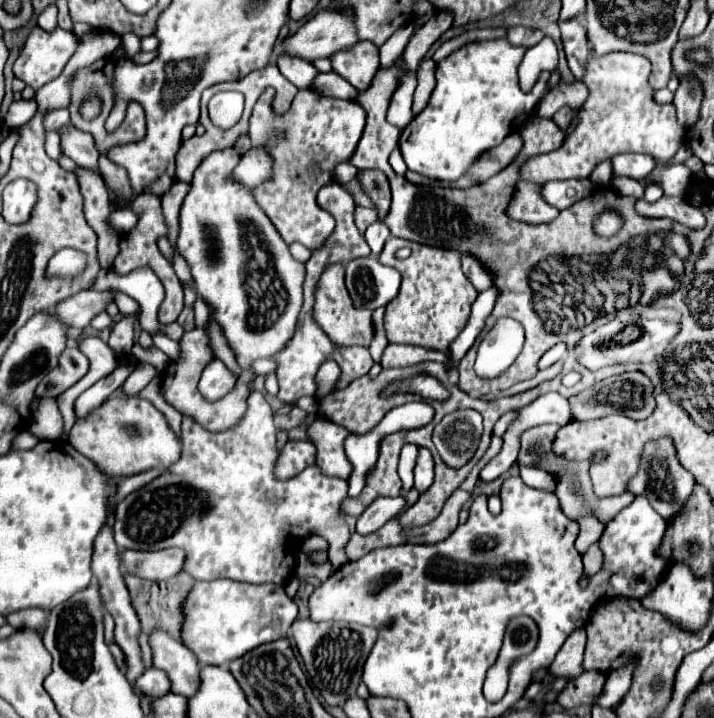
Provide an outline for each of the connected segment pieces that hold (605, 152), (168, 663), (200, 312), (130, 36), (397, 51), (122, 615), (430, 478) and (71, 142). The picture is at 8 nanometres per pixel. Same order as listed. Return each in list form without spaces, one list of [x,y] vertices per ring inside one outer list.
[[[608,53],[606,57],[590,57],[584,83],[590,89],[590,97],[586,105],[582,105],[580,111],[576,111],[576,117],[580,119],[574,133],[564,141],[564,147],[558,151],[552,151],[552,165],[562,165],[562,179],[582,179],[590,177],[592,169],[612,157],[612,153],[650,153],[652,157],[658,157],[658,169],[650,173],[650,177],[644,181],[660,183],[664,187],[664,195],[686,195],[692,187],[692,171],[686,165],[672,165],[666,167],[666,161],[672,159],[684,139],[684,129],[676,121],[676,109],[672,103],[658,105],[654,103],[654,91],[648,85],[650,75],[650,61],[636,53]]]
[[[156,629],[150,635],[150,645],[154,649],[154,667],[168,673],[172,691],[192,697],[200,687],[200,665],[196,655],[168,633],[162,633],[162,629]]]
[[[197,298],[193,306],[193,311],[195,326],[205,326],[209,317],[209,309],[207,304],[201,298]]]
[[[126,33],[121,36],[122,44],[124,45],[126,56],[131,57],[140,53],[140,38],[133,33]]]
[[[414,23],[406,25],[406,29],[402,29],[402,33],[396,33],[394,37],[390,37],[390,41],[386,41],[386,45],[380,47],[380,63],[382,63],[380,67],[382,69],[390,67],[394,63],[394,59],[404,53],[412,33],[414,33]]]
[[[106,525],[102,529],[102,533],[98,533],[96,541],[94,541],[94,555],[92,555],[92,573],[94,577],[98,579],[98,583],[102,583],[102,597],[106,597],[106,611],[114,617],[116,621],[116,643],[118,647],[122,649],[124,653],[124,663],[126,663],[126,669],[124,669],[124,675],[126,679],[130,681],[130,685],[134,687],[136,691],[136,679],[142,675],[144,671],[144,663],[142,663],[142,651],[140,651],[140,645],[138,645],[138,635],[140,635],[140,619],[132,607],[132,599],[130,599],[130,591],[126,587],[126,581],[124,581],[124,567],[122,567],[122,561],[120,561],[120,551],[114,543],[114,537],[112,537],[112,529]]]
[[[420,449],[418,455],[418,465],[414,469],[414,489],[420,493],[426,493],[430,485],[434,483],[434,461],[428,449]]]
[[[68,127],[60,133],[60,137],[62,137],[62,149],[70,159],[74,159],[84,169],[98,171],[98,155],[100,153],[94,147],[92,135],[84,133],[76,127]]]

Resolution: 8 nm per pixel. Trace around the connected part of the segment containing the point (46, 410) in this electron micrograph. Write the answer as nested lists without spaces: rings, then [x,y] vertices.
[[[40,399],[38,411],[32,415],[30,425],[26,427],[38,441],[58,441],[62,437],[62,415],[54,399]]]

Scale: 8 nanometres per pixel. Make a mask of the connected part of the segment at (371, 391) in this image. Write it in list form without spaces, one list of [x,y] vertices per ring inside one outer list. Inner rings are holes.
[[[364,375],[364,377],[354,379],[348,387],[330,393],[330,397],[326,397],[326,401],[320,401],[320,413],[322,413],[326,419],[330,419],[330,421],[334,421],[334,423],[338,423],[338,425],[342,425],[342,427],[346,427],[348,431],[352,431],[352,433],[356,433],[356,435],[366,435],[368,431],[372,431],[372,429],[380,423],[380,419],[382,419],[390,409],[394,409],[394,407],[398,407],[398,405],[404,405],[404,403],[408,403],[408,401],[412,401],[412,395],[380,397],[378,377],[376,377],[376,379],[370,379],[368,375]]]

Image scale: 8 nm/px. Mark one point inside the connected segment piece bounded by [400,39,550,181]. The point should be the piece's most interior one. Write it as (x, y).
(477, 101)

